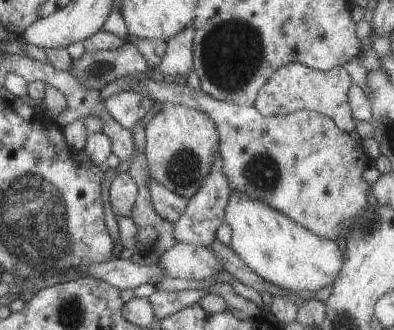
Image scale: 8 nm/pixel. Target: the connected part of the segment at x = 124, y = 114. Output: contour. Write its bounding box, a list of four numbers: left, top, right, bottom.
[104,91,154,131]

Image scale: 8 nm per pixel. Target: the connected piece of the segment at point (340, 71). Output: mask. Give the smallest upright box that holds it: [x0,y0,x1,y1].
[254,63,355,133]

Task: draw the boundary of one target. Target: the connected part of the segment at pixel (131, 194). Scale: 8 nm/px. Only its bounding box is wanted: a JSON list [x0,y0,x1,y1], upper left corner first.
[109,166,138,219]

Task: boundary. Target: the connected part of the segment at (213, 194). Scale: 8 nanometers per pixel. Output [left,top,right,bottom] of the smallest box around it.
[174,152,230,247]

